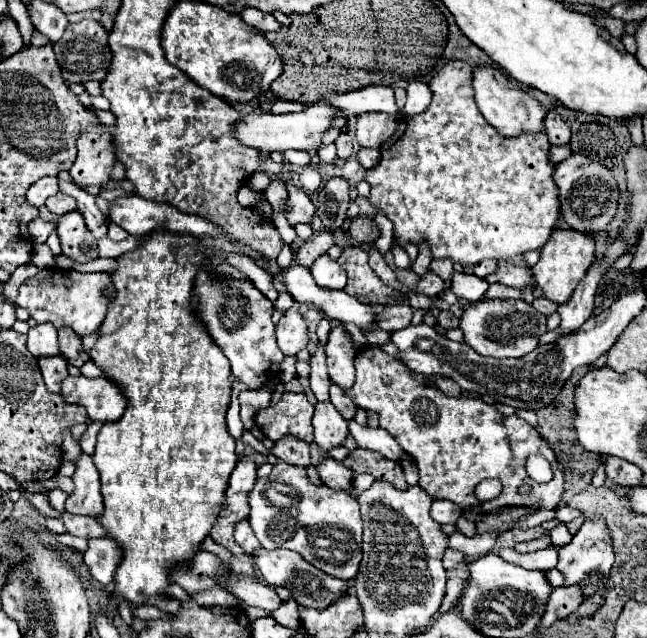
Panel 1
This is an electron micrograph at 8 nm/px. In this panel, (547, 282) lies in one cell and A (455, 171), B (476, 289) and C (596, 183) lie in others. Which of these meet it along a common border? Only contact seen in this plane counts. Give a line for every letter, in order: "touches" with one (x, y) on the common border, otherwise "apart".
A: touches (549, 238)
B: apart
C: touches (581, 231)

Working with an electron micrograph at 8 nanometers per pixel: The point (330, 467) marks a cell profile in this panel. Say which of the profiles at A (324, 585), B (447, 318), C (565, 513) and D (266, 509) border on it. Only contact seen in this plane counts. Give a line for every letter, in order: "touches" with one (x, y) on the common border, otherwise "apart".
A: apart
B: apart
C: apart
D: touches (334, 487)

